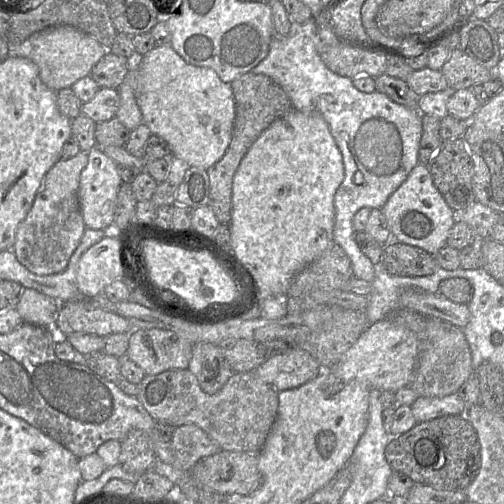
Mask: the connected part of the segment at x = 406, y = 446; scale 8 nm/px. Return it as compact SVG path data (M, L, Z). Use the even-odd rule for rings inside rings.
M448 415L425 422L418 422L409 431L392 436L385 448L385 457L394 471L400 472L416 484L443 490L465 490L476 478L481 467L481 449L473 425L461 415Z

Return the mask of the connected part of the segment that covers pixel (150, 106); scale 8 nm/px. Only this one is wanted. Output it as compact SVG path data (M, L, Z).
M156 45L143 55L138 69L136 99L143 123L151 133L163 138L171 154L185 161L190 167L208 170L225 154L232 138L236 116L235 100L231 84L221 81L211 68L188 64L170 45Z

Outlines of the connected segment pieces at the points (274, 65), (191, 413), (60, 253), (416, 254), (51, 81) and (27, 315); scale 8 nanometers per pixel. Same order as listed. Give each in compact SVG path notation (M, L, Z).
M311 21L292 23L287 36L273 35L268 55L250 72L270 77L286 92L293 109L303 113L319 113L327 122L330 132L342 154L344 179L334 195L333 242L338 244L351 261L353 276L371 283L374 279L374 265L360 250L355 241L353 218L363 207L382 207L389 196L404 182L410 171L419 162L419 147L422 135L422 113L392 101L387 95L373 91L365 93L353 85L353 79L338 75L323 62L317 51L317 32Z
M187 369L145 375L139 384L140 403L156 422L174 427L193 424L206 432L221 450L258 454L264 446L278 411L278 392L254 372L234 373L216 394L205 393Z
M88 152L60 159L46 173L26 218L19 225L13 252L18 261L37 275L53 275L66 269L86 230L78 198L80 175L88 163Z
M396 240L384 244L381 264L395 276L427 276L439 267L435 255Z
M54 26L37 32L19 45L11 45L11 55L32 60L39 68L40 79L51 90L71 88L79 79L89 76L93 67L106 54L106 49L92 36L72 26Z
M23 289L16 306L23 323L52 329L59 308L58 301L34 289Z

